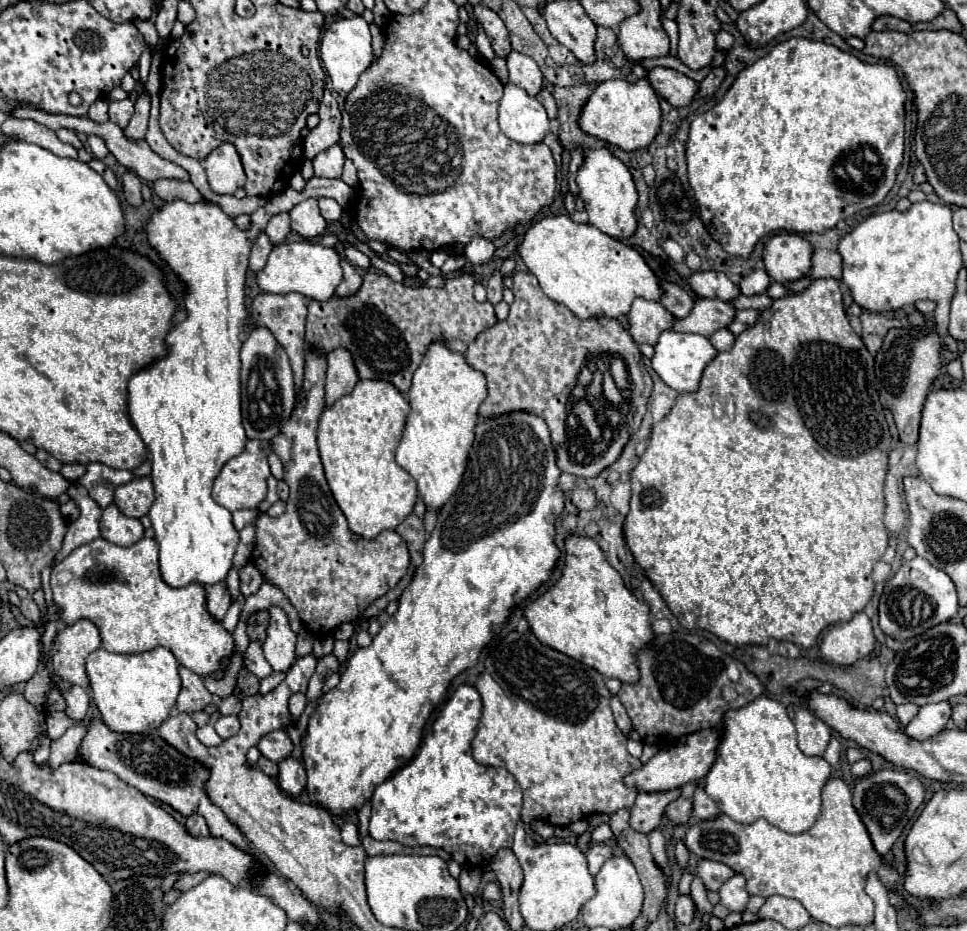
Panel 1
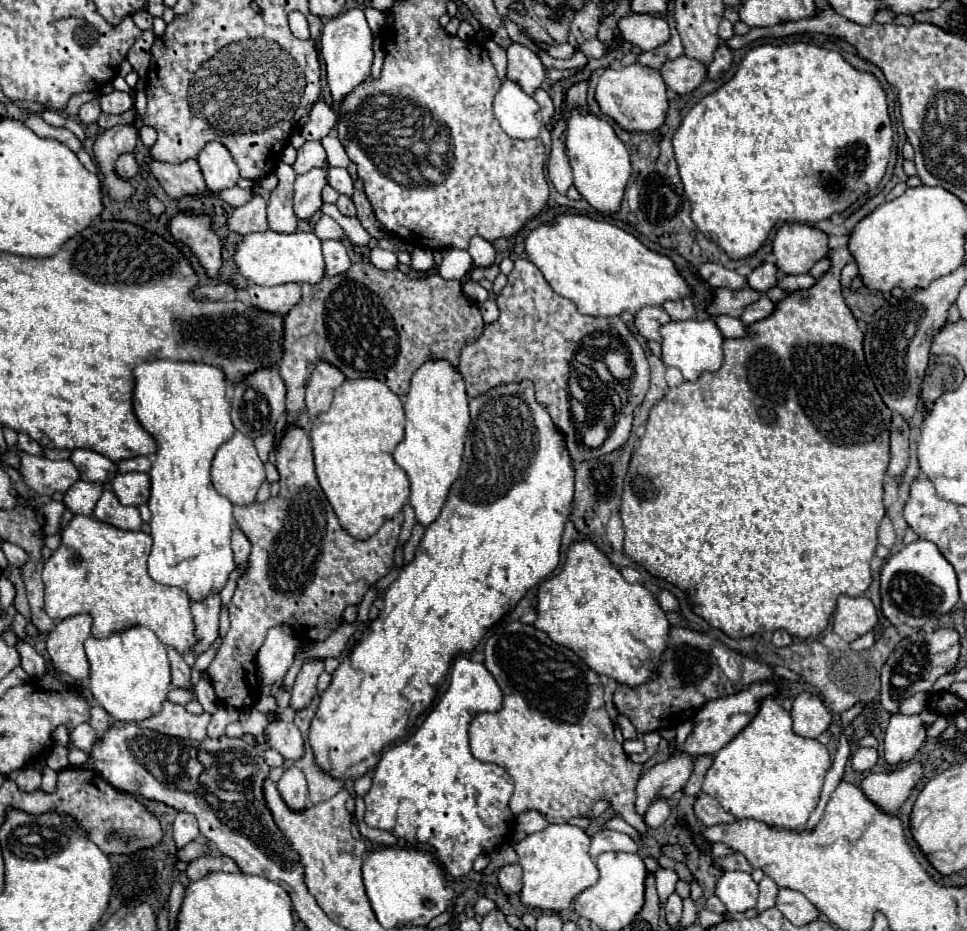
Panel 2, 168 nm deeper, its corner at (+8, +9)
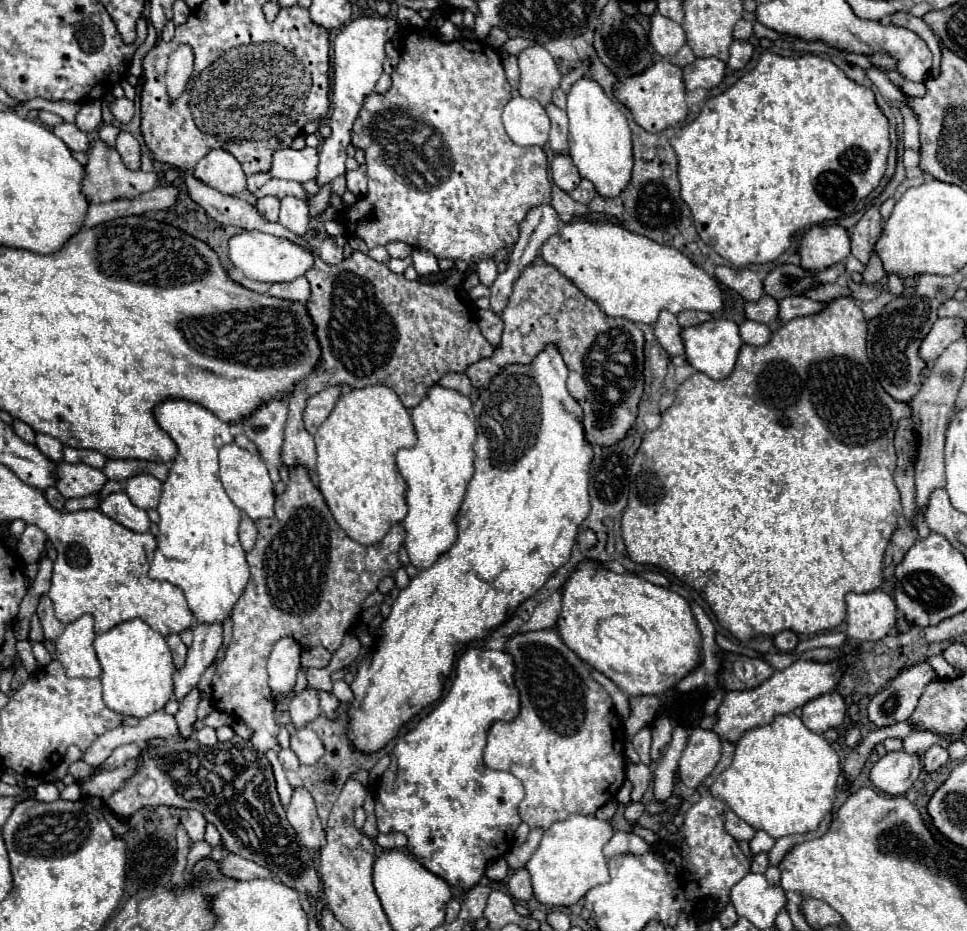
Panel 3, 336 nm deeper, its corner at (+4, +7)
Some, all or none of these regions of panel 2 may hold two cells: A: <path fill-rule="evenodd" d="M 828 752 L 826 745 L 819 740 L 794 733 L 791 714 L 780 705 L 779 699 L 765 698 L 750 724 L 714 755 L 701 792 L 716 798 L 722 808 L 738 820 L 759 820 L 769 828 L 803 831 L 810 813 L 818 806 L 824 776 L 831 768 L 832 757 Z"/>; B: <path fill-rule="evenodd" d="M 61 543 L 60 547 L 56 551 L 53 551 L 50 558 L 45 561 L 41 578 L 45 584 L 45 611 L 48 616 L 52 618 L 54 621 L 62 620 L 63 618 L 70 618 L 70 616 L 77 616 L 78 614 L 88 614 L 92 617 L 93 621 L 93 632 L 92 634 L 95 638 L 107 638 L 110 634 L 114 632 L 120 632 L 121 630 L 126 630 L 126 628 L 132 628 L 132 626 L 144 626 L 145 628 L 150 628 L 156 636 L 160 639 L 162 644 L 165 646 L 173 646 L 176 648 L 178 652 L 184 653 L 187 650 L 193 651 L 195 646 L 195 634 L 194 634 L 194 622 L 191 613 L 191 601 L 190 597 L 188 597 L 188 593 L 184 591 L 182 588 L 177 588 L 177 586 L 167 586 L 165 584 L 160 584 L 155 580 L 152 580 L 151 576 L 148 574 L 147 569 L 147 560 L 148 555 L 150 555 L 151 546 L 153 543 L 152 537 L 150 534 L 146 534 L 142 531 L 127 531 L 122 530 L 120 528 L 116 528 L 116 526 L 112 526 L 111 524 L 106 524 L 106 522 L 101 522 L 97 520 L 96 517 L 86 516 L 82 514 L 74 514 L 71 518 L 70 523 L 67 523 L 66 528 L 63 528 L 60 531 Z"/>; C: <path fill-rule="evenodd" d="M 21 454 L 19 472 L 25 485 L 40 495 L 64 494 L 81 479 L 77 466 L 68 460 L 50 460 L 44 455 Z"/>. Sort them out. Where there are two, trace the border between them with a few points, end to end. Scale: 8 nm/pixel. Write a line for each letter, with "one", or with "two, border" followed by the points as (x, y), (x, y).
A: one
B: one
C: one

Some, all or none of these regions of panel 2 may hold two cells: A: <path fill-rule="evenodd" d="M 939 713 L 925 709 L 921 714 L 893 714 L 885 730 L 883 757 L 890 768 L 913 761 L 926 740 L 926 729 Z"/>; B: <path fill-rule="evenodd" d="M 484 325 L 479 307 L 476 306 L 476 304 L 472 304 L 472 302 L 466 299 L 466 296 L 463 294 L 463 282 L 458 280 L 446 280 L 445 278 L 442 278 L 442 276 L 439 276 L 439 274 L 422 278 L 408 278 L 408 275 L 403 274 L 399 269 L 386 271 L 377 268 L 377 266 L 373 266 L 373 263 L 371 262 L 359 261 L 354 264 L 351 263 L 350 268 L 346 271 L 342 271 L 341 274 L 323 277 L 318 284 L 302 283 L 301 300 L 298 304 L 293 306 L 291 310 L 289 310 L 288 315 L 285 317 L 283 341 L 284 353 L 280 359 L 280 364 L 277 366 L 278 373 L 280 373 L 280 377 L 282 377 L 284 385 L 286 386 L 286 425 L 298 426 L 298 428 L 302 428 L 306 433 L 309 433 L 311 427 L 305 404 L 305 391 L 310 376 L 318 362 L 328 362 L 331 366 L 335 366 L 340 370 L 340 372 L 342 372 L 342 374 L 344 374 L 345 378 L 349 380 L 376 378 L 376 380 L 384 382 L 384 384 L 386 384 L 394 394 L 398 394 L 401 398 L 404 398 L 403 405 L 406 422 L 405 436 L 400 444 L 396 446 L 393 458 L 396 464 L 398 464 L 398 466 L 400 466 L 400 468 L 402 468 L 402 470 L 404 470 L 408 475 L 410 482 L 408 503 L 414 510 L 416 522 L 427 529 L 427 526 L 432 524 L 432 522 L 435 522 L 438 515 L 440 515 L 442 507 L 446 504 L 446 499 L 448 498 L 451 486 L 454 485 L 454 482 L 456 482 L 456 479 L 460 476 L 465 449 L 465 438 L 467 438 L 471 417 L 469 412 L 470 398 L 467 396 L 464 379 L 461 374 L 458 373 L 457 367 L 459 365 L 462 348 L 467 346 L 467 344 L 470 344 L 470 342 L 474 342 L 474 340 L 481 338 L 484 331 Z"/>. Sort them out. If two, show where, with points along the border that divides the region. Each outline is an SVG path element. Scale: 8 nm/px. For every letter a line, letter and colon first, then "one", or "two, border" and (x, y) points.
A: one
B: two, border (456, 369), (446, 359), (426, 361), (410, 378), (409, 389), (405, 397)

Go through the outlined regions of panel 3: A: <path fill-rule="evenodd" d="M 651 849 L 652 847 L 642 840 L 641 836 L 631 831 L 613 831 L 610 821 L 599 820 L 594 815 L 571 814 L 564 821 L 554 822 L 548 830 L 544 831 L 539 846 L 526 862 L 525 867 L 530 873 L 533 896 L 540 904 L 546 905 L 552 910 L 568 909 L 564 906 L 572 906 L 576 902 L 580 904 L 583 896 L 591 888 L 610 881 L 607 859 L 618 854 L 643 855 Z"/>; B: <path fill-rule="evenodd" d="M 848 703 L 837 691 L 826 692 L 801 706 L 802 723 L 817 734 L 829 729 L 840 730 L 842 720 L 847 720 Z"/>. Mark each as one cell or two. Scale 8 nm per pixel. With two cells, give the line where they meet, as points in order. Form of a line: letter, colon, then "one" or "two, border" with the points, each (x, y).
A: two, border (613, 831), (602, 847), (602, 852), (607, 858)
B: one

